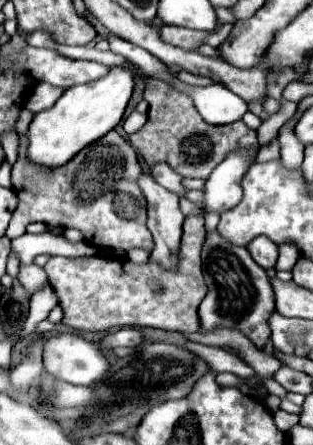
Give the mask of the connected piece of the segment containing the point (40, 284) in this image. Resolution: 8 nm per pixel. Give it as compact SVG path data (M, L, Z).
M35 263L21 265L17 279L19 279L19 283L25 287L25 291L29 295L37 293L39 289L43 289L47 285L47 273L43 271L43 267L37 267Z

